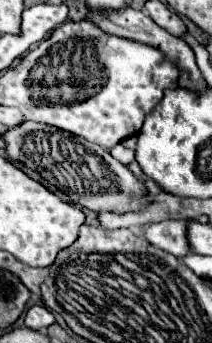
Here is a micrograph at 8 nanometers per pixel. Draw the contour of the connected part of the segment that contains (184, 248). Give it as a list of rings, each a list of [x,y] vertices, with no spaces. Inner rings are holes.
[[[166,220],[152,223],[144,229],[144,237],[152,245],[156,245],[180,259],[186,257],[188,253],[192,253],[192,247],[188,243],[188,222],[186,220]]]

